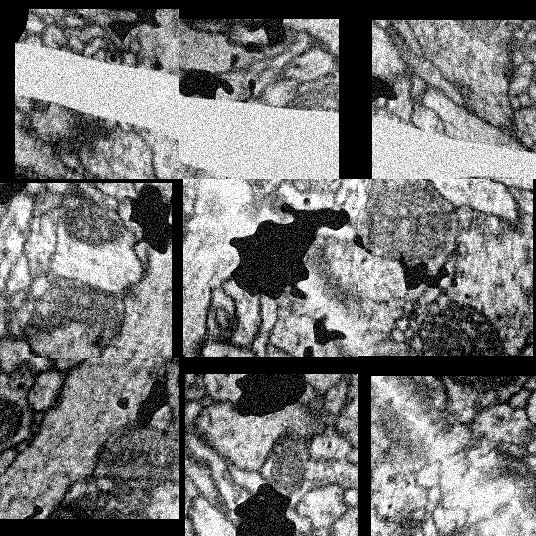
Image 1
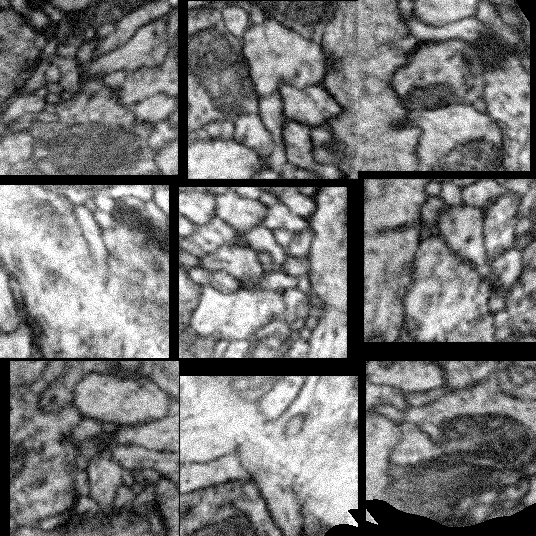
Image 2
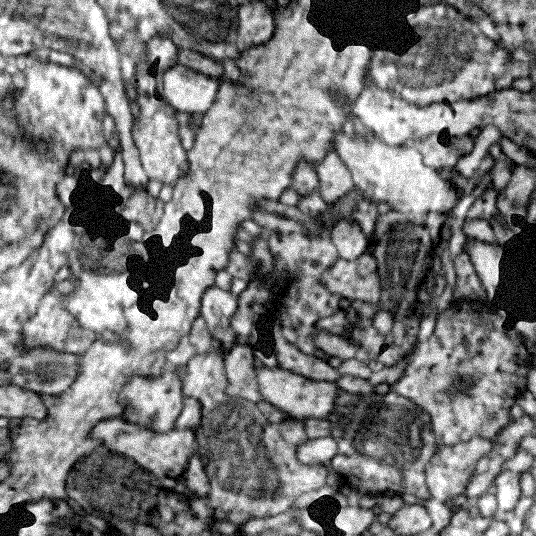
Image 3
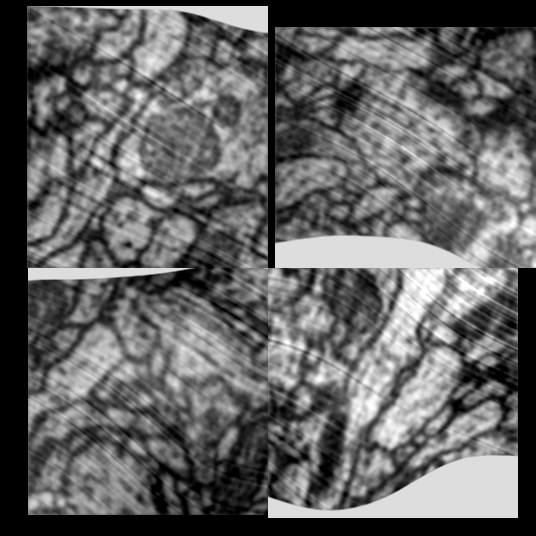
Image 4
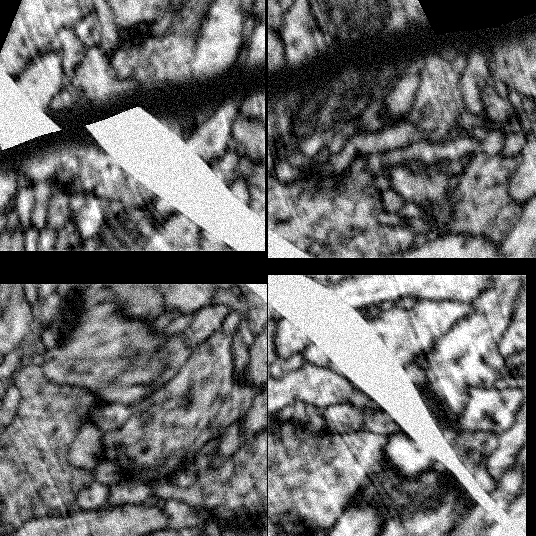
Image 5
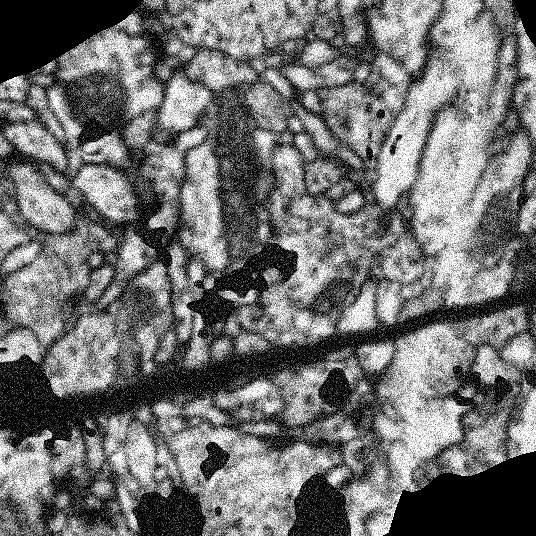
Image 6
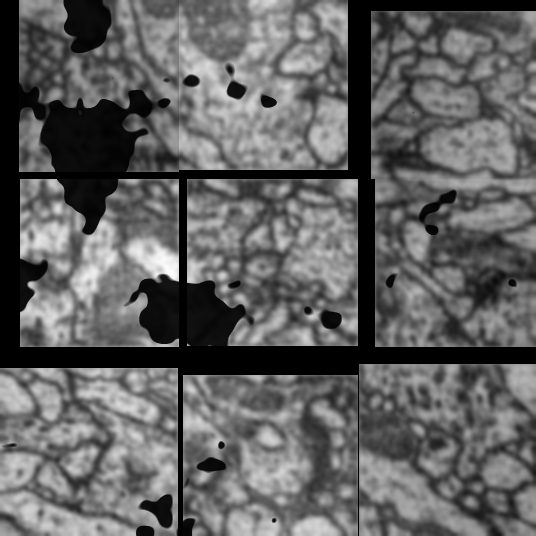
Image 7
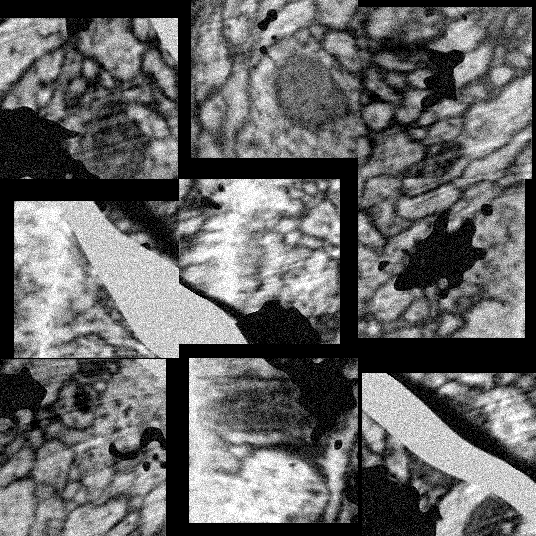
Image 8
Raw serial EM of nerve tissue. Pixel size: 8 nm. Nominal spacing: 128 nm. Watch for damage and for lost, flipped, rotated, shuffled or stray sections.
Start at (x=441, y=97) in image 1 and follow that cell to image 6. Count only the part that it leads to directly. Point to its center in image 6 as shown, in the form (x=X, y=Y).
(x=433, y=196)

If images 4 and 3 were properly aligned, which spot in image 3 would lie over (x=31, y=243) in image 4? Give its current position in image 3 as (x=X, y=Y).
(x=113, y=325)

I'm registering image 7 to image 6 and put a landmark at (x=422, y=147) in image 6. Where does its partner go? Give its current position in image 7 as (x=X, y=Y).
(x=49, y=16)

